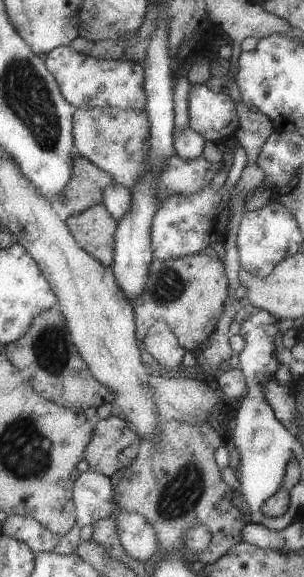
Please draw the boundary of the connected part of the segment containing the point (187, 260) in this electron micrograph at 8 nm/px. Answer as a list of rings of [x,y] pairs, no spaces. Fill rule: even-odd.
[[[184,255],[183,257],[171,259],[152,259],[148,265],[148,273],[146,273],[146,283],[142,293],[136,297],[132,309],[135,312],[136,319],[136,339],[141,341],[151,329],[152,323],[156,321],[164,321],[168,328],[175,335],[180,347],[186,352],[192,352],[192,349],[200,343],[204,343],[214,333],[216,321],[220,321],[222,314],[222,303],[226,305],[226,289],[228,289],[228,281],[224,275],[224,267],[220,258],[213,259],[208,255]]]

